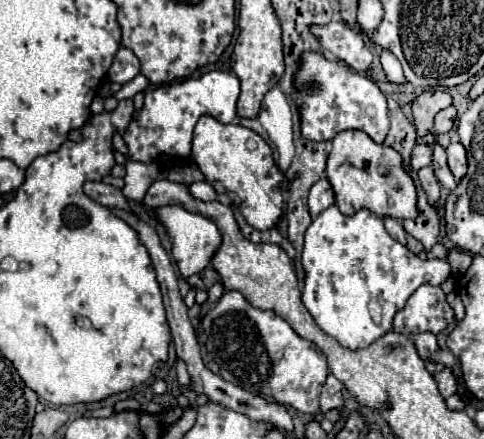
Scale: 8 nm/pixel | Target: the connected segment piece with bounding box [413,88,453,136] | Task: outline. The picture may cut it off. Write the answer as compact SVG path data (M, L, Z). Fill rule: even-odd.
M435 88L435 90L425 90L423 94L419 94L413 102L413 118L415 118L415 126L417 126L417 134L425 136L431 128L433 128L433 118L439 110L451 106L453 98L447 90L443 88Z

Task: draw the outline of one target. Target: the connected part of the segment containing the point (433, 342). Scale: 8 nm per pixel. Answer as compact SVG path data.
M423 332L423 334L415 334L413 336L415 340L415 346L417 346L417 352L423 360L431 360L431 354L439 350L439 344L437 344L437 338L435 334L431 332Z

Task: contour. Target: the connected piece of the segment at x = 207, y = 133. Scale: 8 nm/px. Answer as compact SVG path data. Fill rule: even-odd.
M203 116L203 126L195 126L191 158L217 192L229 194L249 226L261 232L277 226L285 212L285 192L289 190L289 182L283 182L285 178L275 166L273 152L259 134L239 124L221 124L211 116ZM249 140L253 140L257 148L251 150L247 146Z

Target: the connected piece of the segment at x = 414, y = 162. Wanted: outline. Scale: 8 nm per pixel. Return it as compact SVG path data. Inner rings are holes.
M423 142L423 144L417 144L411 152L411 166L413 170L421 170L423 166L429 166L433 160L433 146Z

